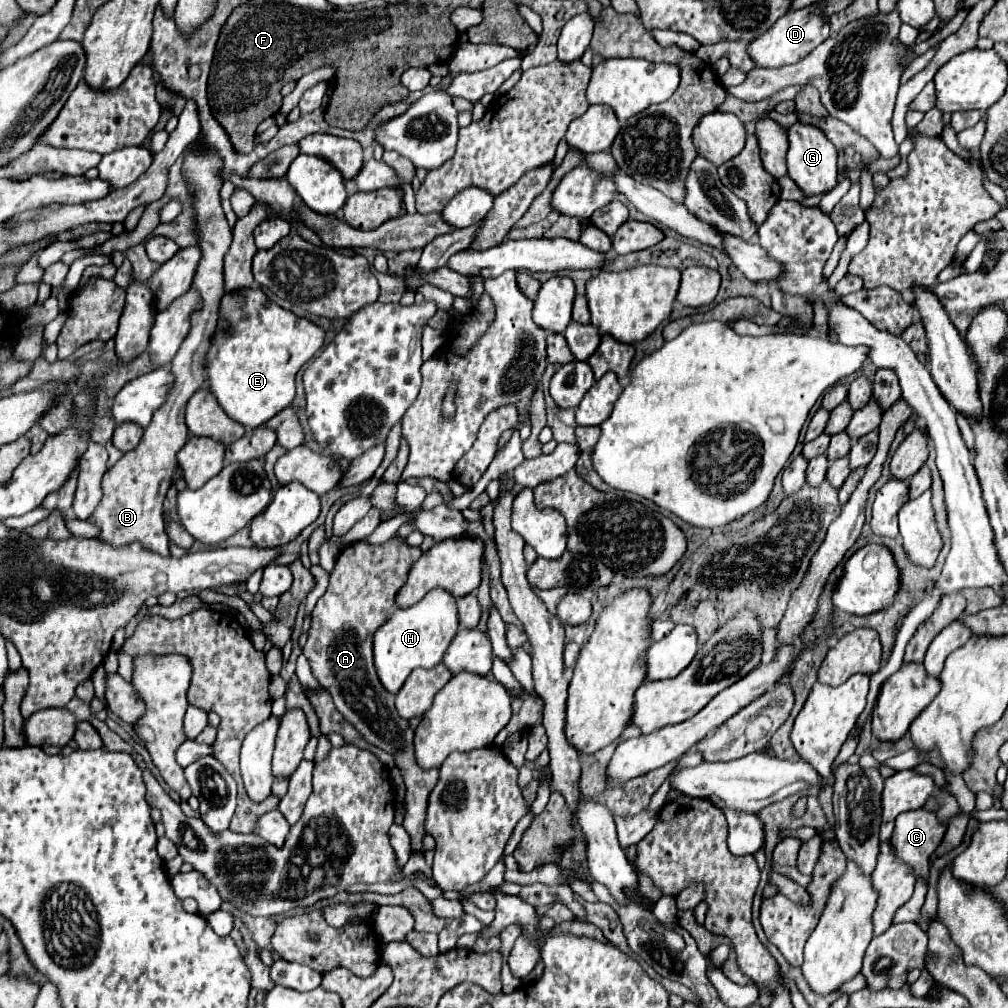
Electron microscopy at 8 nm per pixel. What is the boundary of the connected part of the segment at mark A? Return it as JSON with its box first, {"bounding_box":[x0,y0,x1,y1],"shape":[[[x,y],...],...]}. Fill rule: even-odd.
{"bounding_box":[303,535,439,851],"shape":[[[393,535],[381,545],[367,541],[349,543],[337,557],[335,569],[329,575],[329,587],[323,597],[317,601],[309,637],[303,647],[305,657],[309,659],[315,679],[325,687],[337,711],[363,735],[363,739],[387,753],[395,753],[397,767],[403,773],[407,785],[407,813],[403,827],[413,839],[413,851],[421,849],[421,839],[425,835],[425,811],[427,799],[439,781],[439,771],[423,771],[413,757],[413,729],[405,719],[395,711],[395,697],[383,689],[373,667],[373,633],[387,619],[389,609],[395,605],[395,595],[407,581],[411,565],[423,555],[421,547],[413,547],[405,537]]]}

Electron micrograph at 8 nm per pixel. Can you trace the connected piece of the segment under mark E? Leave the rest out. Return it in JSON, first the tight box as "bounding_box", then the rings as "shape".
{"bounding_box":[207,287,323,427],"shape":[[[245,287],[243,291],[229,291],[221,297],[219,319],[227,323],[225,329],[219,329],[211,349],[207,351],[207,383],[223,411],[245,427],[259,427],[281,409],[285,409],[295,397],[295,375],[307,363],[317,349],[323,345],[323,329],[301,319],[291,311],[281,309],[259,287]]]}

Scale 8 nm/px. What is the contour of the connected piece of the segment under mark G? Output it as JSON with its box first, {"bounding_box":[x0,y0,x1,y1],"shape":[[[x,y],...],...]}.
{"bounding_box":[787,121,837,197],"shape":[[[795,121],[789,129],[789,151],[787,151],[787,169],[789,169],[789,177],[805,191],[807,197],[823,193],[823,191],[831,191],[837,183],[837,151],[835,145],[827,139],[827,135],[811,125],[811,123],[803,123],[803,121]]]}

